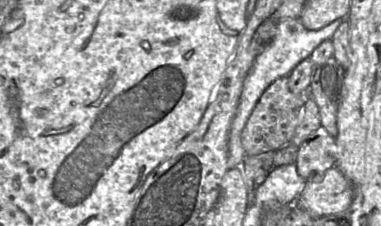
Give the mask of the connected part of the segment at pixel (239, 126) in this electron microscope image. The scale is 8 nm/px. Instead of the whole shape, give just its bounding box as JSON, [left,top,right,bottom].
[229,19,344,169]

